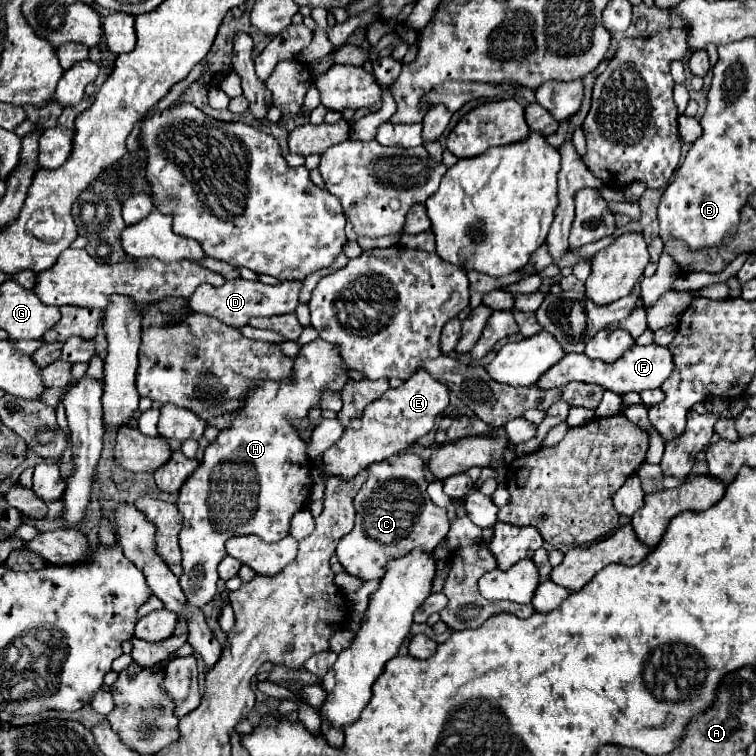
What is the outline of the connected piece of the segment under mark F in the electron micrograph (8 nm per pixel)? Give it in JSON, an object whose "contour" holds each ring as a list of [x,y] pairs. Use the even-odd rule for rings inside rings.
{"contour":[[[634,344],[622,358],[618,358],[616,364],[590,360],[586,354],[564,354],[564,358],[556,362],[556,366],[546,370],[546,374],[538,378],[536,386],[540,390],[550,390],[570,382],[586,382],[586,384],[598,384],[604,390],[612,390],[616,394],[628,394],[628,392],[642,392],[648,388],[660,388],[660,384],[670,376],[672,370],[674,370],[674,362],[670,358],[668,348],[656,344],[648,344],[648,346]]]}

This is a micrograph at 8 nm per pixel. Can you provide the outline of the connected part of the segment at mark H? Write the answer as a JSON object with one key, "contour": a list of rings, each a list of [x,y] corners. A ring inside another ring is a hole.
{"contour":[[[322,338],[310,342],[308,346],[302,346],[302,352],[294,360],[294,364],[296,366],[292,382],[258,382],[258,386],[242,402],[242,408],[232,422],[232,428],[222,430],[218,438],[208,444],[208,448],[204,450],[202,464],[198,466],[198,470],[194,470],[194,474],[188,478],[186,484],[182,484],[178,492],[176,506],[184,516],[184,528],[180,532],[184,574],[180,578],[180,586],[190,606],[202,608],[214,598],[218,582],[216,568],[226,556],[226,540],[230,540],[232,536],[258,534],[264,542],[278,542],[288,536],[292,516],[308,502],[312,478],[306,442],[292,428],[290,420],[304,420],[308,416],[308,410],[320,404],[322,388],[342,390],[342,386],[348,382],[348,376],[346,364],[342,362],[338,350],[334,350],[334,346],[330,346],[328,342],[322,342]]]}

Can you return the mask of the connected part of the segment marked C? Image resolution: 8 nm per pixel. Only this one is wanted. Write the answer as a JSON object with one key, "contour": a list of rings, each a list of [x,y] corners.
{"contour":[[[402,452],[368,468],[368,478],[354,498],[354,530],[336,546],[338,562],[350,576],[360,580],[378,580],[386,562],[402,558],[416,546],[432,550],[444,540],[450,528],[446,508],[438,508],[430,500],[426,486],[428,480],[424,476],[424,462],[416,454]]]}

